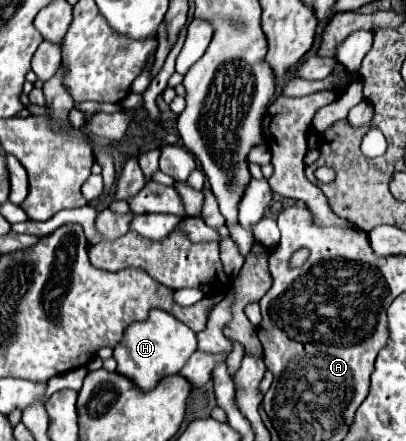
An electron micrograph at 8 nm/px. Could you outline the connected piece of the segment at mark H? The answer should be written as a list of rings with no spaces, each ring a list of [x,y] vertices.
[[[153,309],[149,313],[149,319],[143,323],[133,323],[125,331],[123,341],[115,347],[115,361],[117,361],[117,373],[133,381],[139,389],[151,391],[157,387],[157,383],[163,377],[175,375],[183,369],[187,363],[187,357],[195,353],[197,349],[197,335],[187,327],[181,325],[171,313]]]

